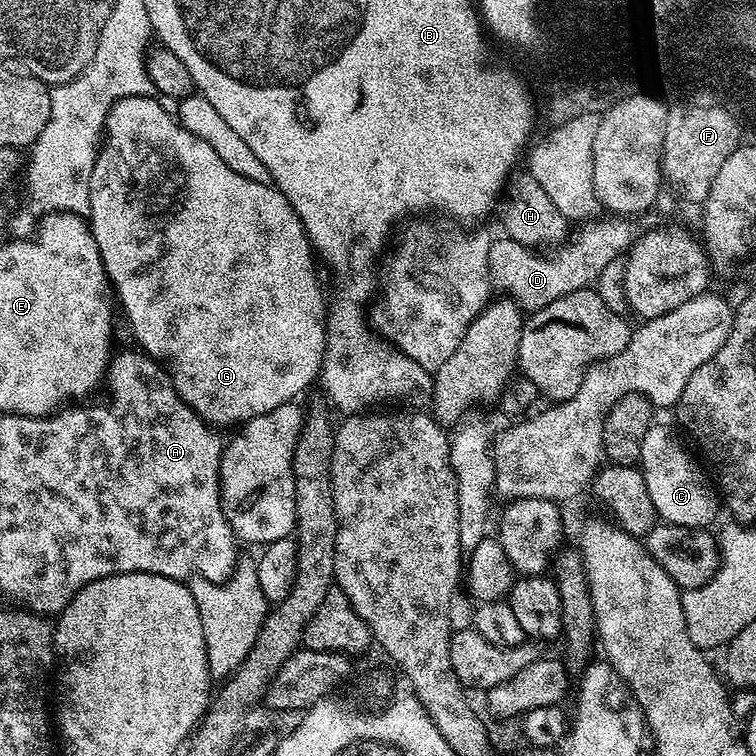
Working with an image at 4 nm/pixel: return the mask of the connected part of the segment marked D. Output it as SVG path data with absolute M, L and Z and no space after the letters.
M591 218L591 219L585 219L583 223L579 225L580 228L571 233L570 236L570 243L565 247L563 250L565 252L560 252L557 254L557 256L544 256L548 254L541 254L537 249L535 248L528 248L526 245L524 245L522 242L518 242L517 240L509 240L507 238L499 238L493 239L492 246L490 248L490 254L488 255L488 269L490 270L490 278L493 280L495 287L497 289L500 288L502 291L501 293L507 294L511 299L515 300L517 304L520 305L521 309L527 310L529 313L533 313L538 311L539 308L545 308L546 306L550 306L550 302L554 302L558 298L562 298L566 294L570 294L574 290L582 290L583 288L590 288L593 287L596 283L596 279L598 278L598 274L602 274L602 270L604 267L606 267L609 262L614 262L614 258L618 258L619 256L624 256L629 252L633 246L633 244L636 243L636 239L639 238L639 236L642 235L642 228L639 228L638 225L635 224L635 219L632 218L612 218L612 221L607 224L606 221L600 220L601 218Z

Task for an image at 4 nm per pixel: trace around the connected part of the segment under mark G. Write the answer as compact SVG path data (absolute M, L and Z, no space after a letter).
M131 96L116 100L110 110L110 114L104 123L104 137L102 147L97 151L96 161L94 162L94 174L90 174L90 210L86 214L87 223L92 229L92 237L100 251L100 257L104 263L104 273L108 275L108 283L115 299L118 301L118 308L124 311L124 316L128 319L128 324L132 327L132 336L137 340L139 347L147 352L153 360L159 362L166 369L168 377L172 379L172 385L175 386L177 394L194 409L199 416L208 424L217 429L224 430L227 424L236 424L243 426L248 420L258 418L262 414L270 414L270 410L278 410L278 406L291 404L313 383L317 383L320 368L324 364L324 338L326 335L326 292L320 289L320 280L316 277L316 264L312 243L308 240L308 235L304 232L304 227L300 224L300 215L290 206L290 202L279 192L272 184L263 184L262 182L253 182L251 178L242 178L242 174L237 174L235 170L230 170L218 154L214 154L211 146L206 146L202 138L194 138L174 119L173 113L167 112L163 103L159 99L150 96Z

